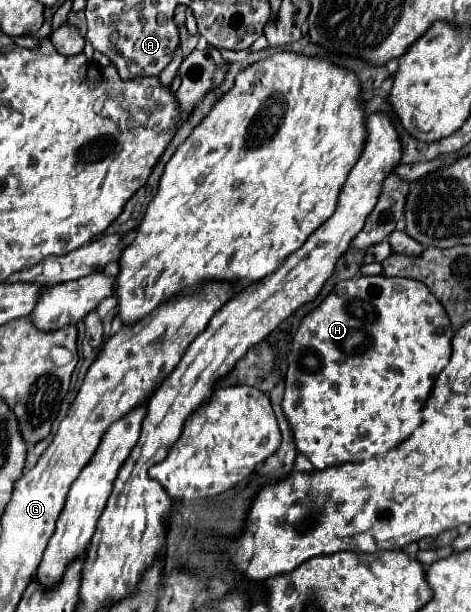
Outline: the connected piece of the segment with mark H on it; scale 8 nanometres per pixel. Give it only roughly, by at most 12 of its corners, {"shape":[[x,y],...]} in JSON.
{"shape":[[360,276],[294,334],[282,410],[316,470],[420,430],[442,304]]}

